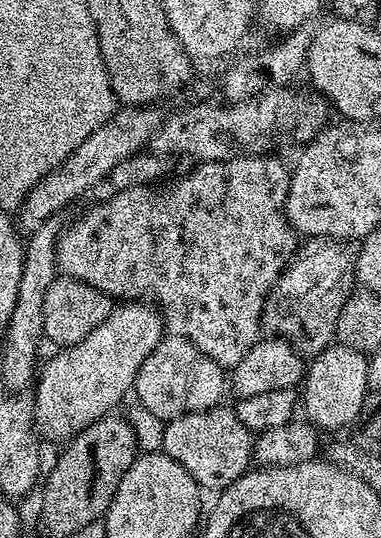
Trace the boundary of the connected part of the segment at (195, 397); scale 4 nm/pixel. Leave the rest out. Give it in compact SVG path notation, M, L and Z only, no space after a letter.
M176 336L162 337L151 356L143 360L135 383L136 401L163 420L222 405L225 390L227 394L227 374L223 367L211 360L211 356L199 352L191 340Z

